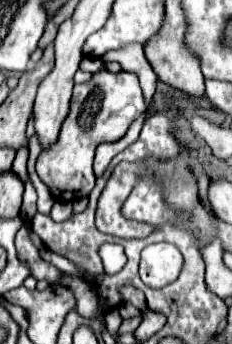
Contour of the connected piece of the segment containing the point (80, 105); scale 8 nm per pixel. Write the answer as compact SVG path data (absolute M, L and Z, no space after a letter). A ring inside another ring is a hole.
M101 69L87 83L75 85L73 97L71 97L71 109L69 109L69 115L65 117L65 121L61 125L61 133L59 133L57 141L49 149L41 151L41 155L37 157L37 165L35 165L37 175L49 187L51 195L55 199L59 199L59 201L71 201L75 197L87 197L89 191L95 185L95 173L93 173L95 147L99 143L119 141L127 133L131 123L147 110L146 107L145 97L143 97L143 91L139 87L139 79L137 79L135 73L127 73L127 71L111 73L107 69Z

